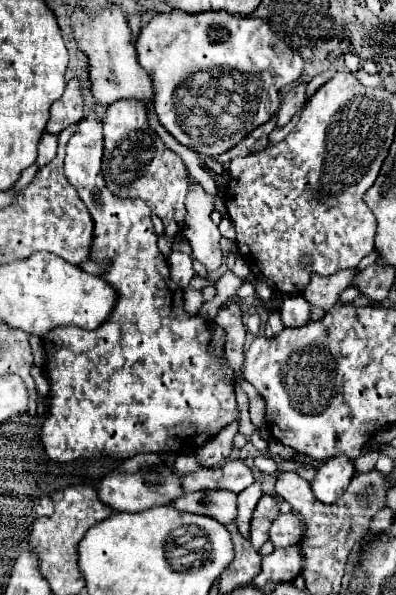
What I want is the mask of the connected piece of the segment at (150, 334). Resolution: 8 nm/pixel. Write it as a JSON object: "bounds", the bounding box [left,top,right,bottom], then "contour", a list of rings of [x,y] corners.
{"bounds":[42,112,238,462],"contour":[[[96,112],[88,114],[84,120],[78,122],[76,134],[70,138],[68,146],[66,146],[66,160],[64,160],[64,172],[66,178],[70,180],[70,184],[78,190],[80,198],[86,202],[92,218],[94,218],[94,244],[92,244],[92,260],[112,260],[110,272],[104,274],[104,278],[118,290],[118,304],[112,310],[112,316],[108,318],[106,324],[102,324],[98,330],[80,330],[76,326],[60,326],[58,330],[52,330],[50,334],[46,334],[42,338],[44,348],[48,352],[48,374],[52,378],[52,396],[50,396],[50,416],[46,418],[44,426],[42,426],[42,444],[44,450],[48,452],[48,456],[54,462],[74,462],[74,460],[86,460],[92,458],[96,454],[110,454],[114,458],[130,458],[134,454],[140,452],[162,452],[162,450],[170,450],[174,454],[182,454],[182,452],[194,452],[196,448],[200,448],[204,442],[208,442],[210,438],[214,438],[226,424],[230,424],[232,420],[238,418],[238,408],[236,408],[236,398],[234,398],[234,388],[230,384],[230,380],[234,380],[232,368],[228,366],[228,362],[218,362],[216,358],[212,358],[208,354],[208,344],[210,344],[210,330],[208,324],[200,318],[200,316],[188,316],[182,308],[182,288],[170,280],[170,272],[168,272],[168,262],[162,256],[162,252],[158,250],[156,242],[158,236],[152,228],[152,212],[150,208],[142,202],[142,200],[120,200],[118,196],[114,196],[104,182],[102,176],[102,154],[104,154],[104,146],[102,146],[102,120],[96,116]]]}

